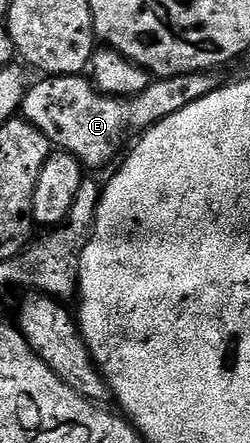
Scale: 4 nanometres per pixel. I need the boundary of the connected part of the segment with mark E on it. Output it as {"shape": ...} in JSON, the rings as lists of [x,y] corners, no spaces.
{"shape":[[[203,70],[156,78],[149,81],[145,90],[131,96],[102,94],[91,77],[84,74],[44,76],[39,79],[41,82],[33,81],[29,85],[18,114],[25,122],[38,128],[38,132],[42,132],[57,151],[73,154],[81,166],[92,171],[106,165],[119,152],[124,137],[131,130],[149,130],[155,122],[174,116],[174,112],[182,112],[186,104],[194,104],[194,100],[219,90],[226,82],[222,75],[220,70]]]}

